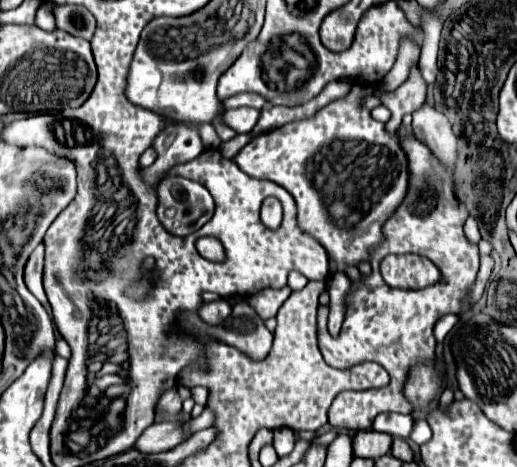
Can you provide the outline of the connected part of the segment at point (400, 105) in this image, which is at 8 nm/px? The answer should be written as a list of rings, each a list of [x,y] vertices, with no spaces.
[[[415,69],[411,71],[409,79],[401,87],[397,87],[395,91],[383,91],[381,95],[377,95],[381,103],[391,111],[391,119],[387,121],[387,129],[391,133],[397,131],[403,115],[417,111],[425,103],[425,93],[427,93],[427,85],[421,79],[419,69]]]

